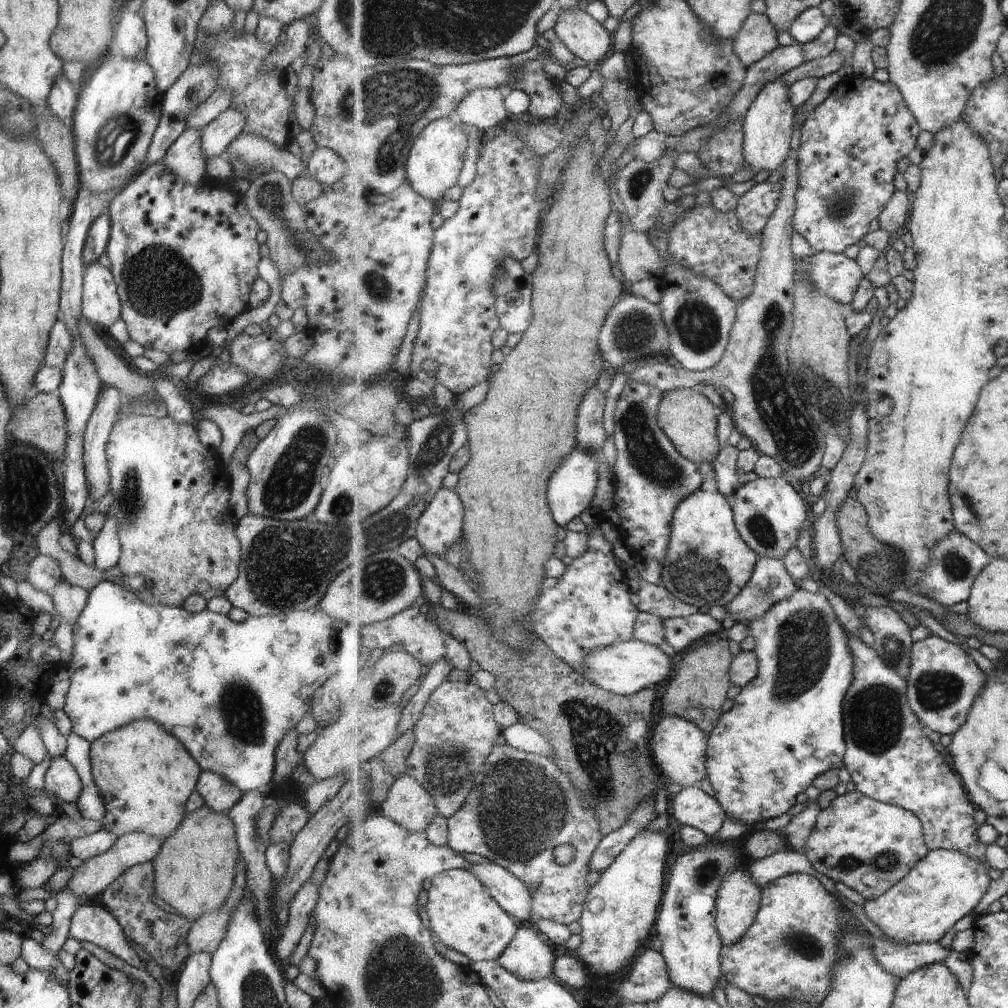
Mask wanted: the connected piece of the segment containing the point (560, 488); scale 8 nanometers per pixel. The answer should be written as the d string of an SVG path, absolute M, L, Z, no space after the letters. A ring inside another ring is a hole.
M575 448L569 456L563 458L563 464L553 472L553 476L549 480L547 496L551 512L559 527L567 530L567 524L571 520L578 518L592 506L599 481L598 462L600 458L600 451L581 451L579 448Z

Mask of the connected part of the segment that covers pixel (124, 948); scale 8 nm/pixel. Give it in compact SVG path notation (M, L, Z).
M89 903L79 906L71 916L68 938L90 942L126 964L146 970L146 964L130 948L130 942L106 908L91 906Z

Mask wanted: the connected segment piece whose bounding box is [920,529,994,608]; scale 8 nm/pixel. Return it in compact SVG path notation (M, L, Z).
M955 529L932 551L932 564L926 571L920 587L927 598L939 602L945 608L959 602L968 603L977 578L993 560L983 548Z

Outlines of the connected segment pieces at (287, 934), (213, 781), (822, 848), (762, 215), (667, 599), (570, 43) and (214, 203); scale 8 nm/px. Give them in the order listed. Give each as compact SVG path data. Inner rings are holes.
M307 880L291 898L288 904L288 918L279 934L279 940L275 944L275 956L280 961L287 961L293 953L294 947L299 943L301 934L308 924L308 915L315 907L318 898L318 890L315 884Z
M201 770L195 791L203 798L203 806L217 813L227 813L242 796L239 788L209 770Z
M856 790L836 797L831 805L823 808L805 854L819 873L871 901L894 888L930 852L922 821L913 812L874 800Z
M786 169L775 170L769 177L754 186L740 197L735 212L742 228L751 235L762 234L778 210L783 195Z
M645 584L640 585L638 592L640 612L652 613L665 619L674 617L687 617L693 615L698 608L694 608L682 602L662 585Z
M561 8L561 16L554 32L577 57L579 63L591 68L603 62L613 52L613 33L605 30L601 19L581 8Z
M157 161L149 164L143 172L139 172L139 176L135 176L135 180L124 186L121 192L113 196L107 205L109 207L110 230L105 252L111 262L109 270L120 301L120 318L125 323L129 339L139 344L143 349L154 349L168 354L175 351L189 353L206 341L205 334L209 328L213 326L226 327L248 308L248 295L251 286L258 277L257 264L260 261L260 246L255 240L259 229L258 222L249 215L249 211L243 206L242 194L231 192L231 190L221 190L220 186L217 188L211 186L210 188L206 184L209 184L209 180L199 182L199 186L195 186L195 184L187 184L179 178L173 178L173 174L167 172L167 168L163 168L163 164Z

